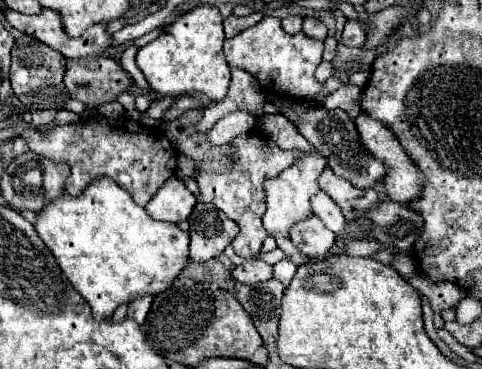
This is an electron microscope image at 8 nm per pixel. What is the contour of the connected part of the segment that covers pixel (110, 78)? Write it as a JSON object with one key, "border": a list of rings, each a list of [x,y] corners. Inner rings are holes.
{"border":[[[108,57],[82,61],[68,59],[64,85],[72,99],[86,103],[86,109],[90,111],[94,111],[96,105],[104,101],[116,99],[120,91],[132,91],[132,79],[128,73],[124,73],[122,67]]]}

